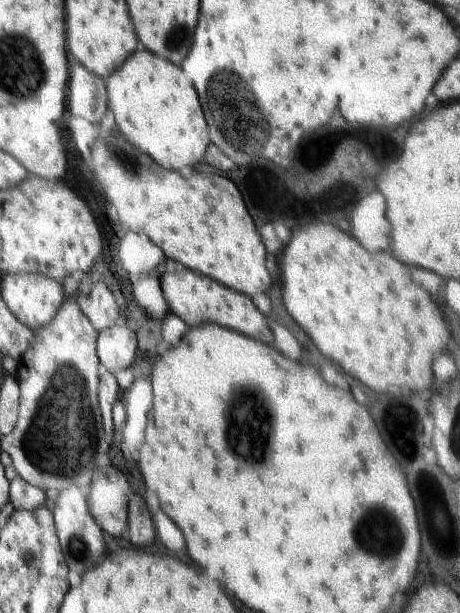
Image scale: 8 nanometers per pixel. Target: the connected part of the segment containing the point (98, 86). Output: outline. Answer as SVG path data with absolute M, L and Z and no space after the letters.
M72 57L70 61L72 61L72 71L69 73L70 113L98 125L109 108L105 81L95 73L90 73Z

